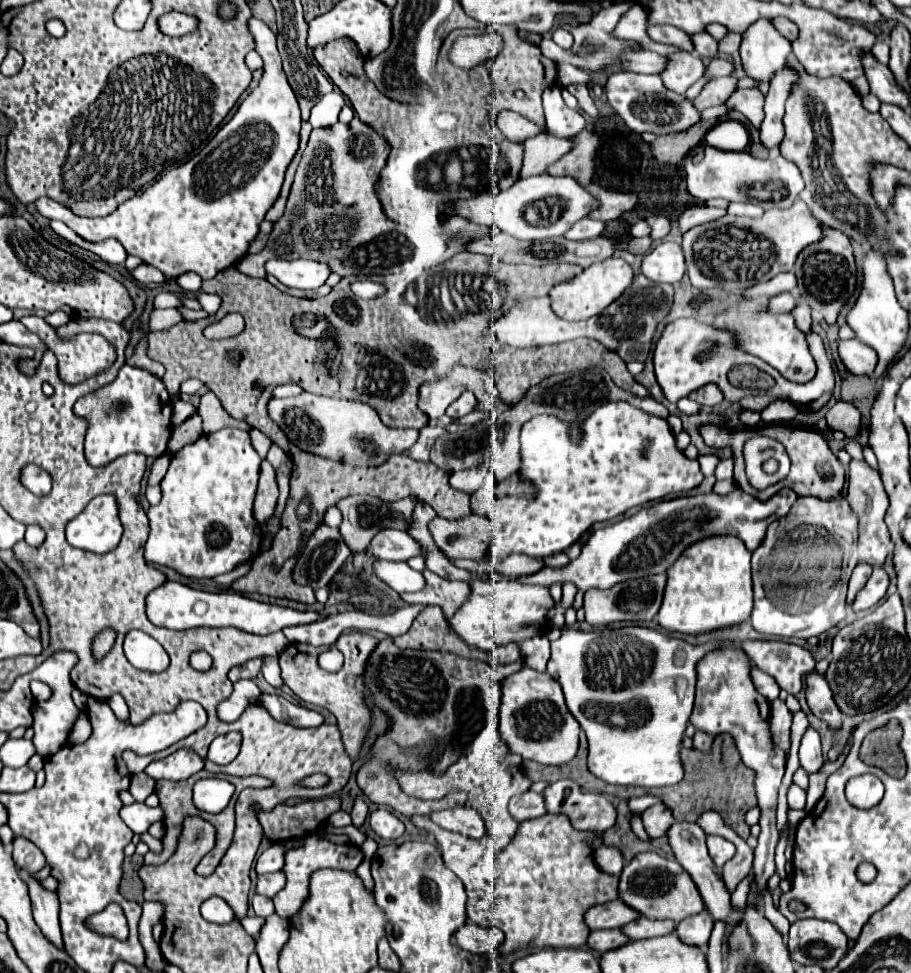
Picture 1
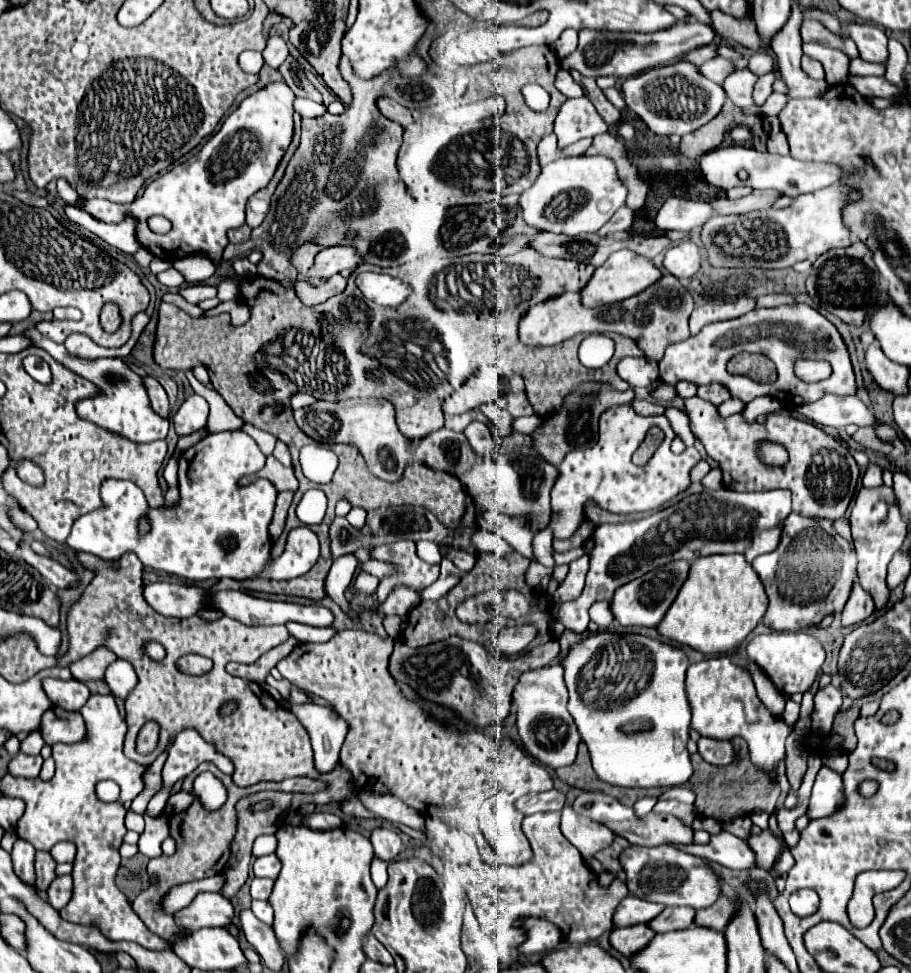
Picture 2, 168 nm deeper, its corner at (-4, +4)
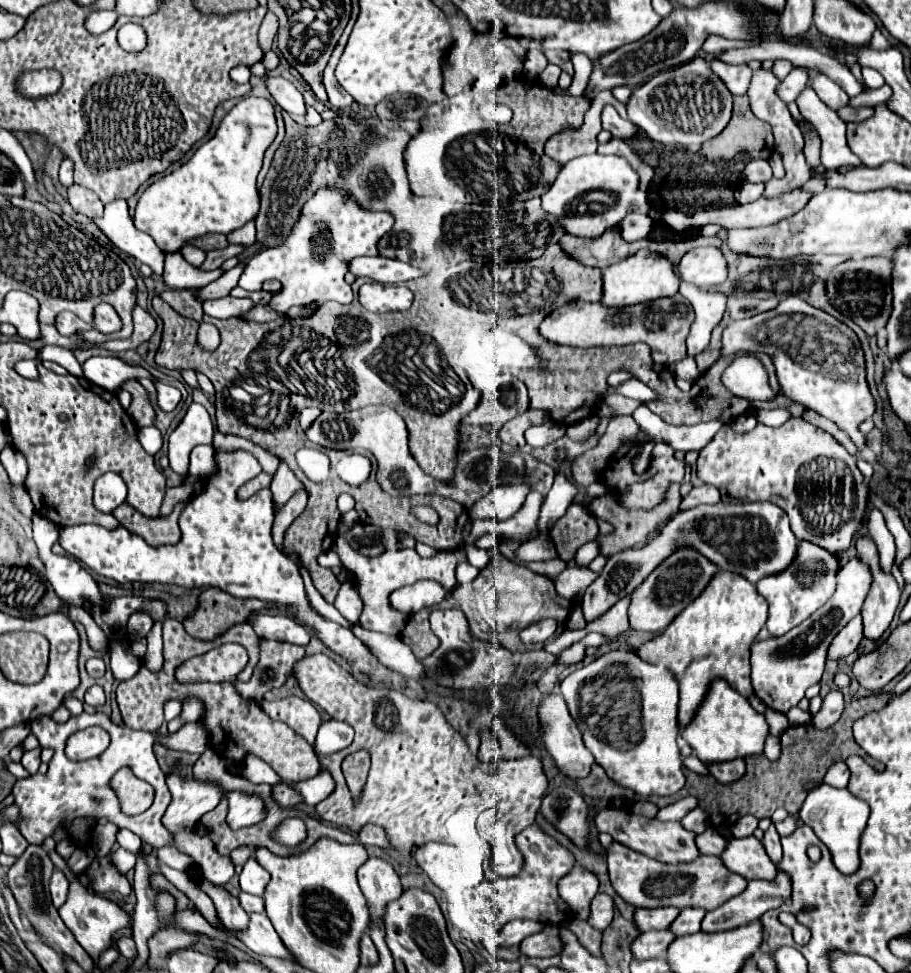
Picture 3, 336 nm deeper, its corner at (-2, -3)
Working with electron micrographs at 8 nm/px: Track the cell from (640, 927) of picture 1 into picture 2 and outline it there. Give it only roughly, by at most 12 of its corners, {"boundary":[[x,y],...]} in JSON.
{"boundary":[[665,907],[649,927],[657,933],[693,925],[689,907]]}

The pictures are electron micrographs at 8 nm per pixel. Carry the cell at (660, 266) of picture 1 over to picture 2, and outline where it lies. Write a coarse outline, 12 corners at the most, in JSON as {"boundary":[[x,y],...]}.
{"boundary":[[681,241],[665,251],[663,269],[677,279],[699,271],[701,249]]}

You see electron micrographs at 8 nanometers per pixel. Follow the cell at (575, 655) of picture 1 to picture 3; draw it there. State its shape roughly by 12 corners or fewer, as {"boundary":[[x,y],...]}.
{"boundary":[[623,650],[561,682],[585,746],[619,786],[685,784],[679,684]]}

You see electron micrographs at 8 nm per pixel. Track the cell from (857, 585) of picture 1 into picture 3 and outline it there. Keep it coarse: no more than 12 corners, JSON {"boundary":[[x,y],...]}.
{"boundary":[[855,616],[831,642],[827,660],[849,656],[863,638]]}

